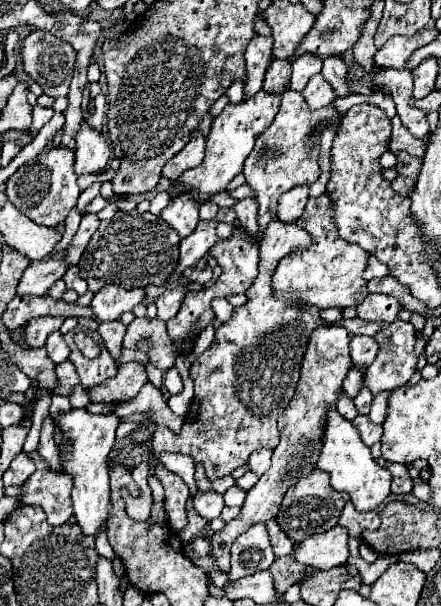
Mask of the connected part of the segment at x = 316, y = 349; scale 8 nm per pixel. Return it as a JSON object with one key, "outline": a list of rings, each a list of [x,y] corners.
{"outline":[[[318,324],[316,330],[312,330],[308,344],[306,344],[306,354],[302,360],[302,370],[300,370],[300,380],[296,386],[296,394],[290,400],[288,408],[280,416],[280,444],[274,448],[272,454],[272,464],[270,472],[262,474],[260,480],[246,492],[246,502],[240,510],[240,516],[228,522],[220,532],[214,532],[210,538],[212,544],[212,556],[216,558],[220,570],[230,568],[230,546],[234,538],[238,538],[242,532],[246,532],[252,524],[266,524],[272,520],[278,512],[278,506],[290,486],[300,476],[308,476],[318,460],[320,454],[320,444],[322,444],[322,432],[324,432],[324,418],[326,418],[326,408],[336,402],[338,392],[342,388],[342,380],[352,366],[350,360],[350,338],[354,334],[338,325]]]}

